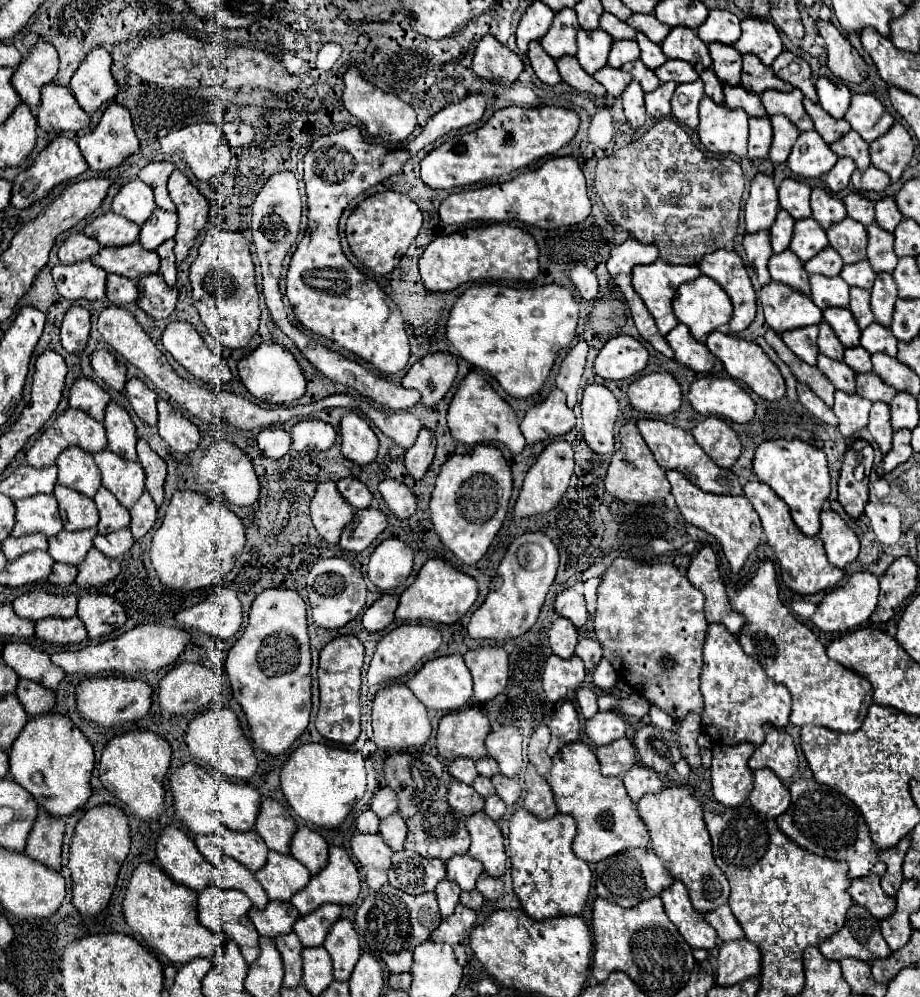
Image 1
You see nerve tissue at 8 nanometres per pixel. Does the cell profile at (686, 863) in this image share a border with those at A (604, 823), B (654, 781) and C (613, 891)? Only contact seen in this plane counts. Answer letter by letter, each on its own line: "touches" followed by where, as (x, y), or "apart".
A: touches (644, 823)
B: touches (648, 793)
C: touches (663, 862)

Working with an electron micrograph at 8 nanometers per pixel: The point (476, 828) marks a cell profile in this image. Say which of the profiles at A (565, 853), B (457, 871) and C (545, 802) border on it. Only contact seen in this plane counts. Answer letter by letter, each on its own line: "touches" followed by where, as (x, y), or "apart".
A: touches (507, 859)
B: touches (477, 860)
C: apart

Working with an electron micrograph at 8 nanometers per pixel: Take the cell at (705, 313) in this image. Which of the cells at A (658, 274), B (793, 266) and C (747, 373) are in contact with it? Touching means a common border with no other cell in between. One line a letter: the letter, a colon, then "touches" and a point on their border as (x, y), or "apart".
A: touches (674, 296)
B: apart
C: touches (709, 334)

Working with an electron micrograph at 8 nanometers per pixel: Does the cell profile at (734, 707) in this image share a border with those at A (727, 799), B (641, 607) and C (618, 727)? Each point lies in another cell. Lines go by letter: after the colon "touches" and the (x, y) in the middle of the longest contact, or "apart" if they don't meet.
A: touches (736, 744)
B: touches (701, 669)
C: apart

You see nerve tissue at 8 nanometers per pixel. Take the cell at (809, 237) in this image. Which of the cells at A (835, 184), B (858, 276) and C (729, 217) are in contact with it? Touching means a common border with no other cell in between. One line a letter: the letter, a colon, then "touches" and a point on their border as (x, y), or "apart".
A: apart
B: apart
C: apart

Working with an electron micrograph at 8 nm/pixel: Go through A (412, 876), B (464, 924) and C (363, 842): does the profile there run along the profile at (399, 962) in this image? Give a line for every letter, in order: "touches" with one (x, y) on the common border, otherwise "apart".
A: touches (407, 892)
B: touches (435, 929)
C: touches (379, 887)

